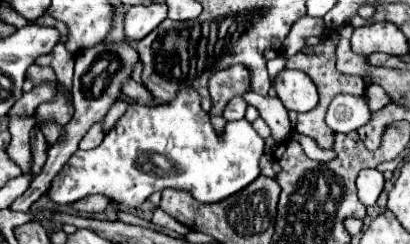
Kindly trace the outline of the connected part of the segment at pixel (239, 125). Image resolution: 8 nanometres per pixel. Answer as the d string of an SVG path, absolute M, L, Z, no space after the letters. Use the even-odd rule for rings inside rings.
M184 89L176 95L176 99L158 105L158 107L138 107L130 105L126 113L118 119L114 129L104 137L104 141L90 151L78 151L70 157L70 161L62 167L62 171L54 177L48 197L54 203L70 205L88 195L106 195L110 201L138 207L142 205L154 191L162 191L166 187L188 191L200 203L218 203L236 191L248 187L258 175L258 161L264 153L262 137L252 129L252 125L242 119L226 125L224 135L218 135L210 123L210 115L200 107L200 95L192 89Z

